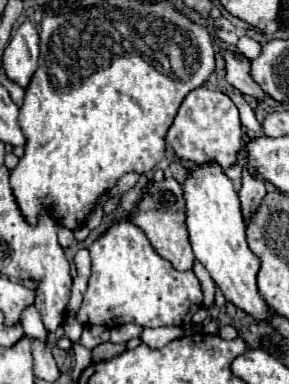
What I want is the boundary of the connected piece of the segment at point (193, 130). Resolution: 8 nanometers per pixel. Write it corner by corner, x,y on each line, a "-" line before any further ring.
205,86
195,88
183,100
169,132
167,132
167,146
175,152
175,156
183,160
191,160
195,164
217,162
223,170
237,162
237,154
243,146
241,122
237,106
219,90
207,90

